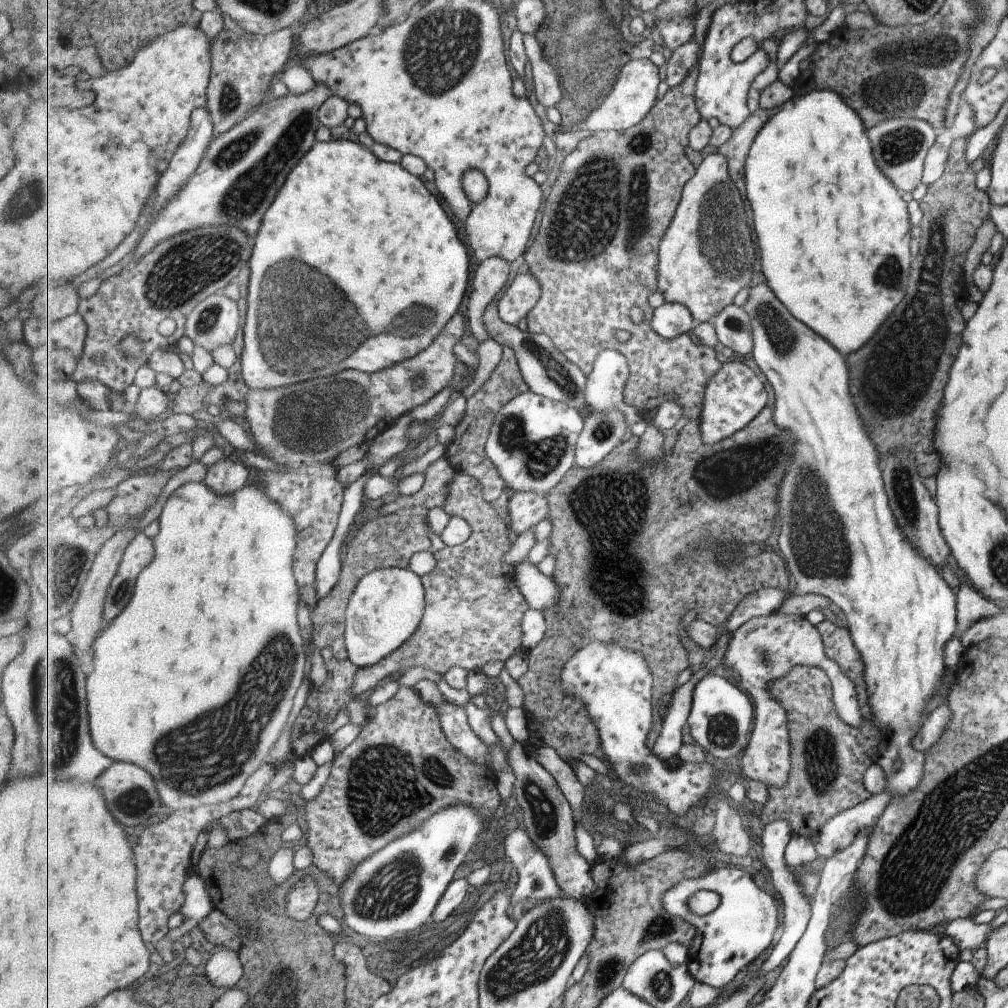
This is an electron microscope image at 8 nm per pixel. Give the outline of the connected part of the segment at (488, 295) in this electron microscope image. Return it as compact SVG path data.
M491 257L483 261L474 272L471 293L464 308L473 336L481 344L490 338L484 323L487 307L497 300L497 294L507 286L511 276L509 261L501 257Z

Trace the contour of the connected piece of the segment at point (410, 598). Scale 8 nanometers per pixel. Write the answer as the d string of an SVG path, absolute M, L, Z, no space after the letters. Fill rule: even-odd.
M391 567L371 571L356 586L346 613L346 649L359 668L376 665L400 649L417 632L427 606L421 576L410 568Z

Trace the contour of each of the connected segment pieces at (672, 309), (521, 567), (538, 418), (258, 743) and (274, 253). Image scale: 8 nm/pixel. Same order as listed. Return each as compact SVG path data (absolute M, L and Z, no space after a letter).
M666 301L654 309L652 329L667 340L691 332L696 324L692 312L683 303Z
M529 558L516 566L513 578L516 579L517 586L520 587L529 606L534 609L542 611L559 604L561 600L559 584L551 575L543 574Z
M529 390L519 393L495 416L484 453L495 463L509 488L547 494L576 466L576 444L584 432L579 409Z
M187 482L171 492L157 519L158 533L152 537L156 545L155 560L137 579L132 601L126 609L113 622L109 622L105 634L96 638L88 661L91 670L95 670L89 674L87 694L91 736L95 746L111 760L135 763L153 774L161 800L168 812L172 812L203 805L213 806L235 798L249 777L267 763L273 746L289 722L295 694L305 678L306 646L298 619L300 586L293 570L297 548L296 522L284 507L265 496L264 488L247 486L230 495L218 495L205 482Z
M336 139L327 141L316 141L313 148L309 150L307 154L300 160L300 163L292 170L289 174L285 184L281 187L280 193L277 194L273 204L269 207L269 210L265 213L264 220L261 223L260 229L258 230L258 235L253 238L255 240L255 246L252 250L251 262L251 296L249 296L249 308L246 312L246 323L244 324L243 338L244 345L242 349L241 357L241 369L242 378L247 384L249 391L251 390L269 390L269 389L279 389L287 385L301 384L301 382L307 380L313 380L317 377L329 377L337 372L343 372L343 370L349 370L349 368L357 369L366 373L376 373L393 365L398 362L410 359L411 357L417 356L417 354L423 352L432 342L439 336L439 333L444 329L447 321L457 312L459 304L463 303L463 296L465 296L465 290L469 286L469 266L471 266L471 256L469 256L470 250L467 250L467 246L463 244L463 240L459 238L459 232L455 228L455 222L451 220L451 216L447 214L447 210L443 208L443 204L427 190L427 186L421 182L421 178L409 174L401 164L389 164L389 162L383 162L379 160L373 152L372 149L365 147L359 142L352 142L345 139Z

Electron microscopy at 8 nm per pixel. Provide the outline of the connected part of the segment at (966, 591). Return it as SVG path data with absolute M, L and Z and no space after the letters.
M960 584L956 594L956 630L955 638L959 640L961 635L975 621L994 617L1002 612L1002 609L988 600L981 598L974 589Z

